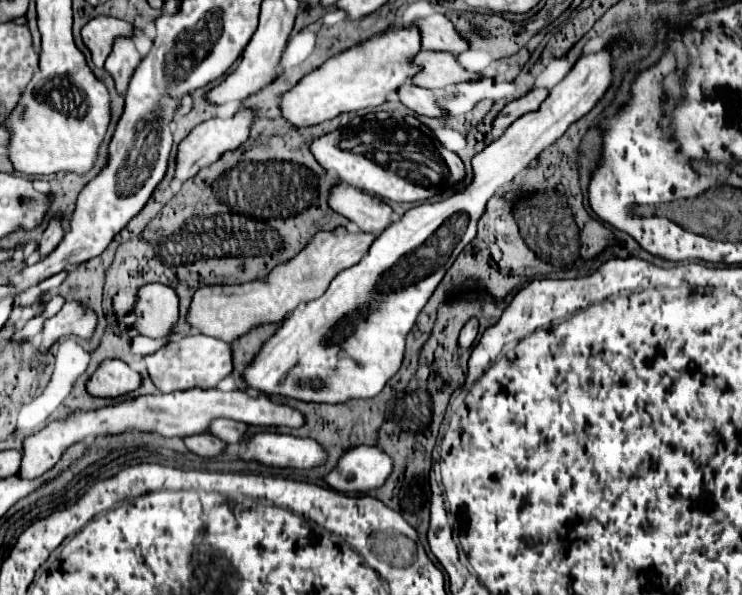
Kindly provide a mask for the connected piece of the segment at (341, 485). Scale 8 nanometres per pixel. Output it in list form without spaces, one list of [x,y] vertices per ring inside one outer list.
[[[375,445],[351,447],[339,457],[337,467],[323,479],[329,487],[341,493],[365,493],[377,489],[391,475],[391,459]]]

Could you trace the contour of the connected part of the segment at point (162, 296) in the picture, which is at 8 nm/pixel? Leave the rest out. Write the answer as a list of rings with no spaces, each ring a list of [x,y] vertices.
[[[151,283],[137,291],[137,299],[133,305],[133,313],[137,321],[133,329],[147,337],[167,337],[171,335],[171,325],[179,315],[179,299],[175,289],[163,283]]]

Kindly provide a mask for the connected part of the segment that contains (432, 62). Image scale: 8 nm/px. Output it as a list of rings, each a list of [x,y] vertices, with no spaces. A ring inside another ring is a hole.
[[[419,51],[419,53],[413,57],[413,65],[419,65],[421,71],[411,77],[411,83],[417,85],[417,87],[425,87],[425,89],[445,89],[447,85],[457,85],[457,83],[463,83],[463,81],[479,79],[477,73],[471,73],[471,71],[463,69],[463,67],[455,61],[455,55],[443,53],[443,51]]]

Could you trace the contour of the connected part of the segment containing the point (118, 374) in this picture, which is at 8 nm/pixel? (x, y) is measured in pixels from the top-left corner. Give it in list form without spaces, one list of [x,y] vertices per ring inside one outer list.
[[[105,359],[87,381],[87,393],[95,397],[121,397],[141,385],[141,375],[127,363]]]

